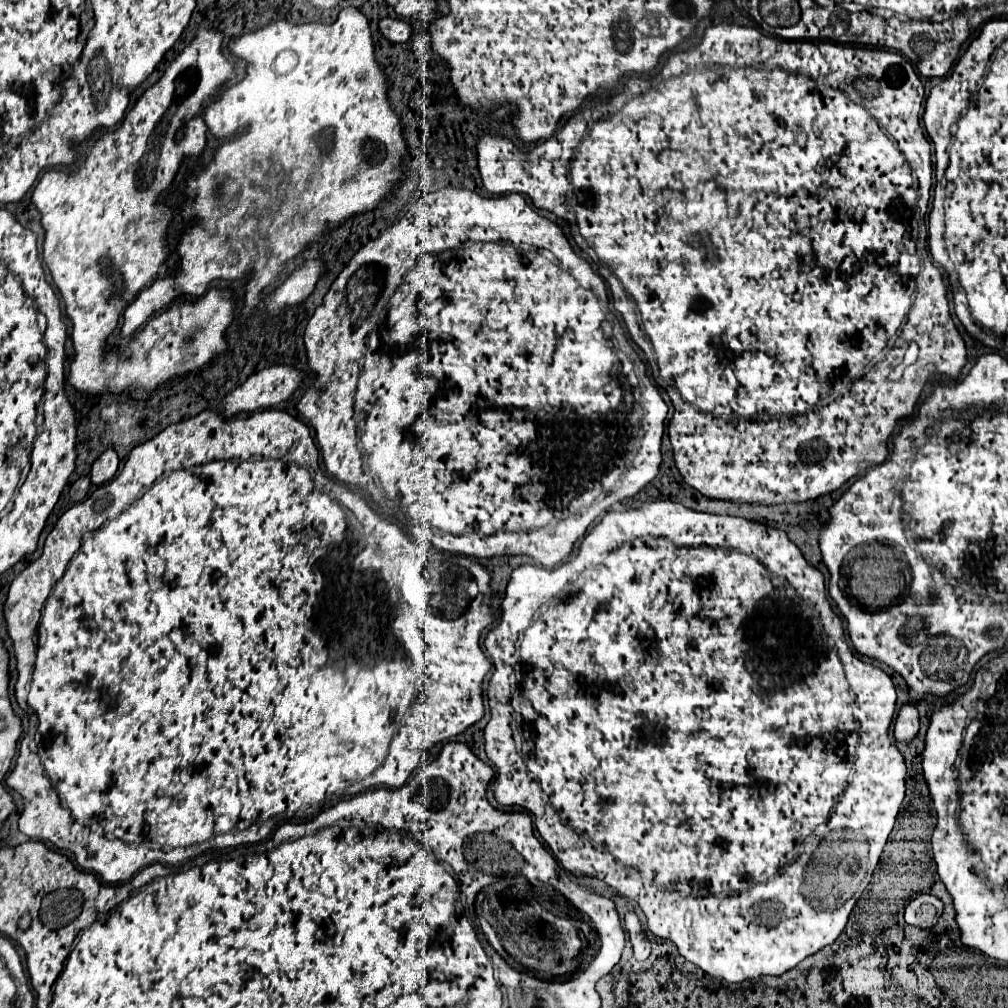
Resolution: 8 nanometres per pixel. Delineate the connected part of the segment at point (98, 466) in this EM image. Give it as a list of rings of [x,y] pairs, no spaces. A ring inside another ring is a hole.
[[[109,448],[95,460],[91,468],[91,482],[97,486],[103,482],[109,482],[115,476],[117,468],[119,468],[119,456],[113,448]]]

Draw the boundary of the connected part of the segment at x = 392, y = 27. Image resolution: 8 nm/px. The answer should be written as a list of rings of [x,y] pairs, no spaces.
[[[385,18],[385,20],[381,20],[379,22],[379,30],[383,32],[383,36],[389,42],[397,42],[397,44],[407,42],[411,38],[411,34],[413,34],[413,26],[403,22],[403,20],[399,20],[399,18],[395,18],[395,20],[393,18]]]

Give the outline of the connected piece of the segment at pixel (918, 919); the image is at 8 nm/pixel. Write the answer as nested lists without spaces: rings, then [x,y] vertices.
[[[921,894],[907,904],[905,922],[919,928],[933,928],[941,914],[943,914],[941,902],[937,902],[937,898],[931,894]]]

